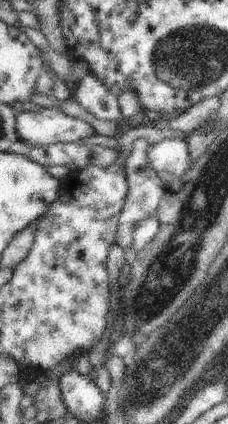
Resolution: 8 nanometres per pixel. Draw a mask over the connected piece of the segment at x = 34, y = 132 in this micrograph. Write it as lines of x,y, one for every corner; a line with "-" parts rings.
57,107
18,113
16,132
28,146
76,143
97,134
90,124
76,116
64,114

